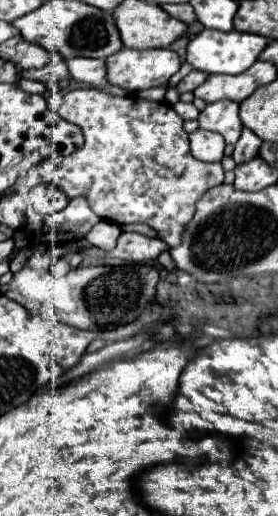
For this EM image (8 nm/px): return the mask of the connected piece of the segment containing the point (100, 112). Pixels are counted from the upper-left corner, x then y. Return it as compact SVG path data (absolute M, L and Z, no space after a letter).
M82 87L82 89L66 91L66 93L62 95L62 99L64 99L64 103L62 103L62 109L58 111L58 115L60 115L60 119L66 119L66 121L76 123L78 127L82 127L82 133L84 133L84 147L80 147L80 149L74 151L72 155L50 155L48 159L44 159L44 161L40 161L38 165L30 167L28 173L26 173L26 177L24 177L26 185L34 187L34 185L38 185L38 183L54 183L54 185L60 187L70 199L72 199L72 197L78 197L78 195L86 197L86 199L90 201L92 211L94 211L98 217L102 217L102 219L106 219L106 221L112 221L112 223L146 223L146 225L150 225L150 227L158 233L158 239L162 239L164 243L168 243L168 247L176 247L176 245L180 243L182 233L184 233L184 225L186 225L186 223L192 219L192 215L194 215L196 199L200 199L200 197L204 195L206 189L216 187L216 185L220 185L220 183L224 181L224 169L222 169L222 165L220 165L220 163L204 163L204 161L198 161L198 159L194 159L194 157L190 155L188 133L182 129L182 123L184 123L184 121L182 121L182 117L172 109L172 105L168 105L168 103L164 103L164 101L162 101L162 103L146 101L146 99L134 97L134 95L116 97L116 95L98 91L98 89L94 89L94 87Z

